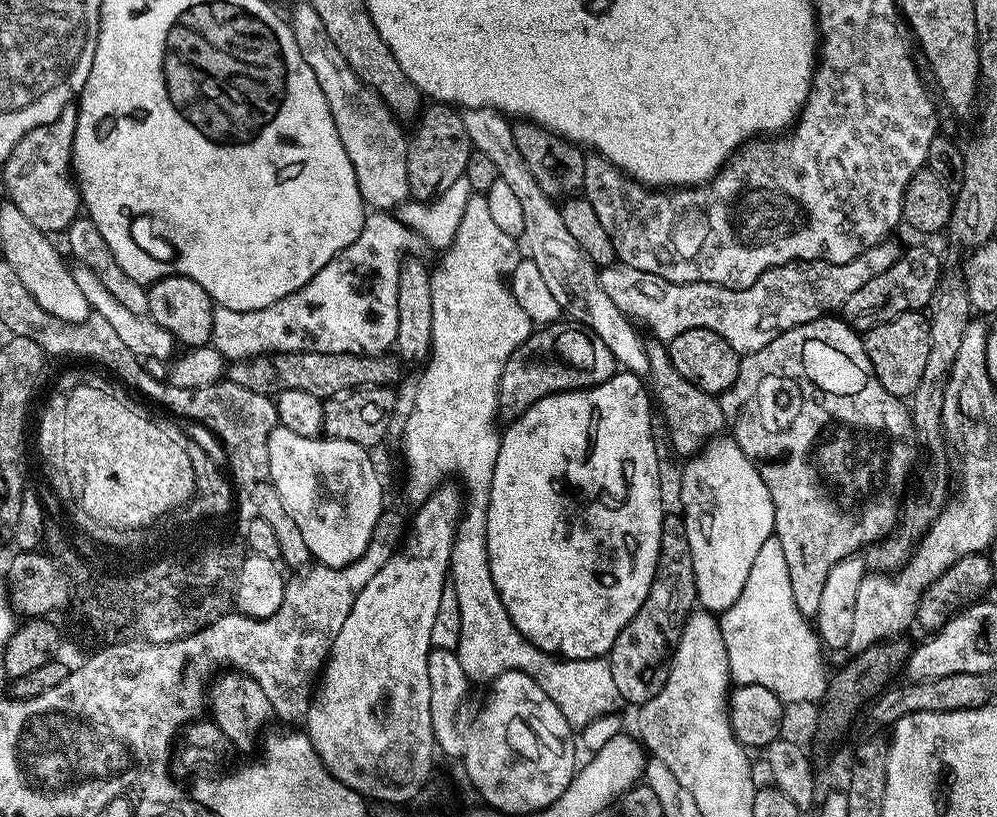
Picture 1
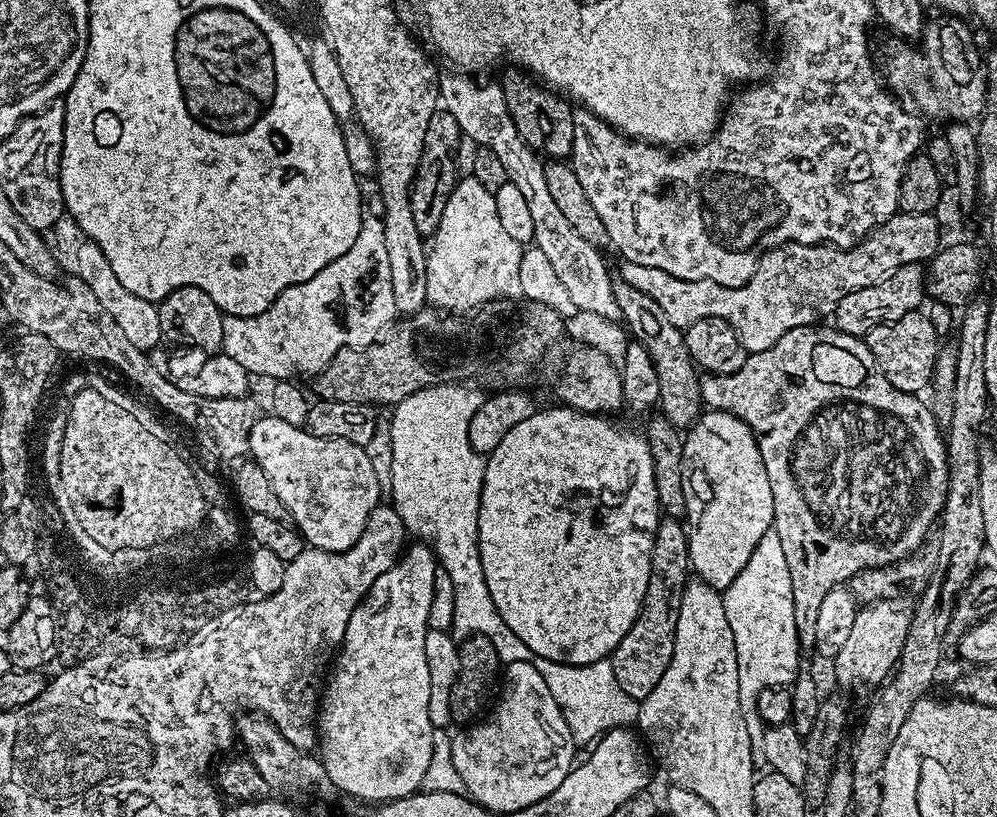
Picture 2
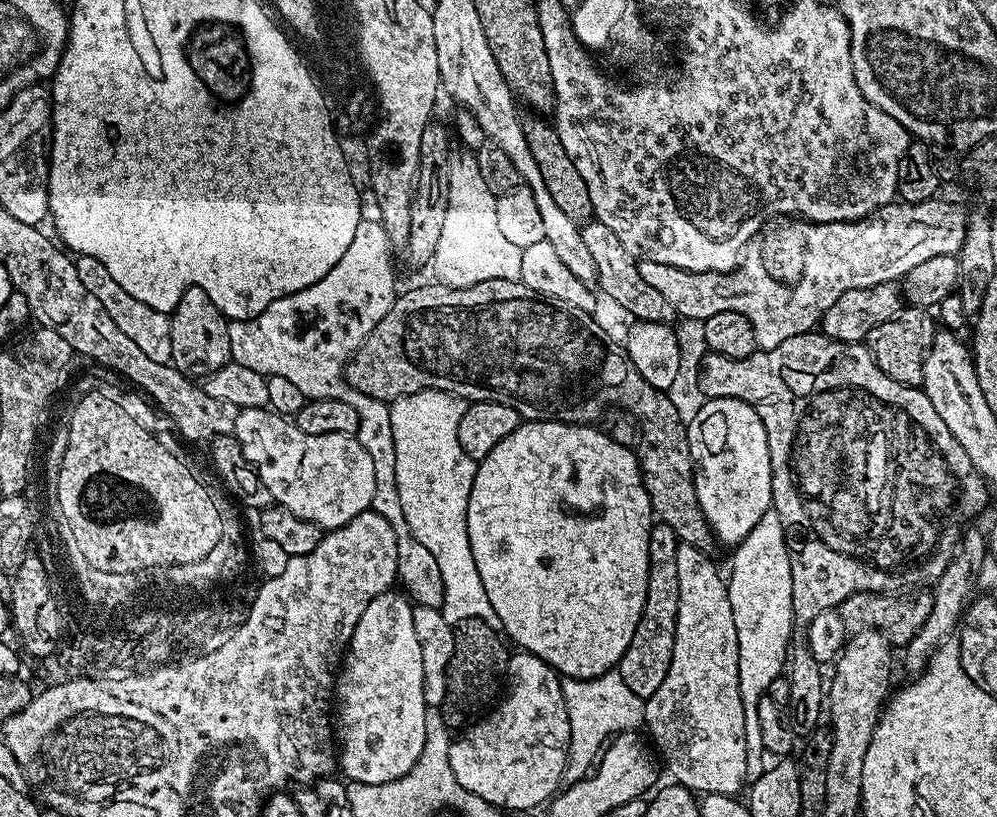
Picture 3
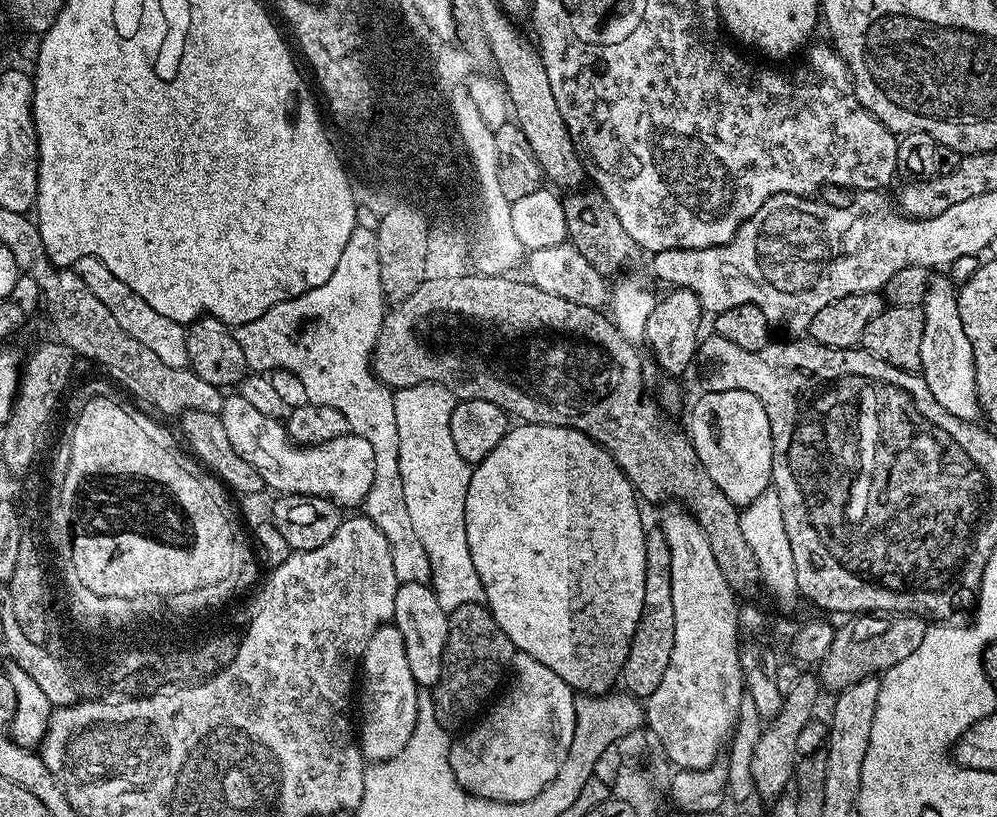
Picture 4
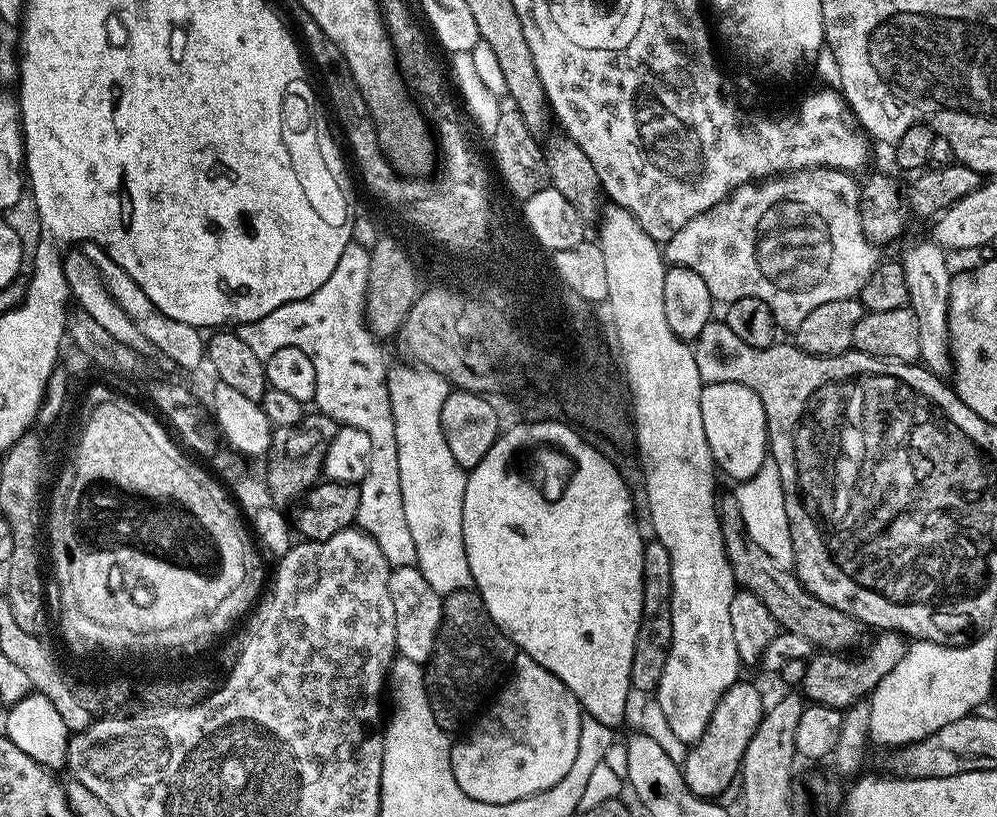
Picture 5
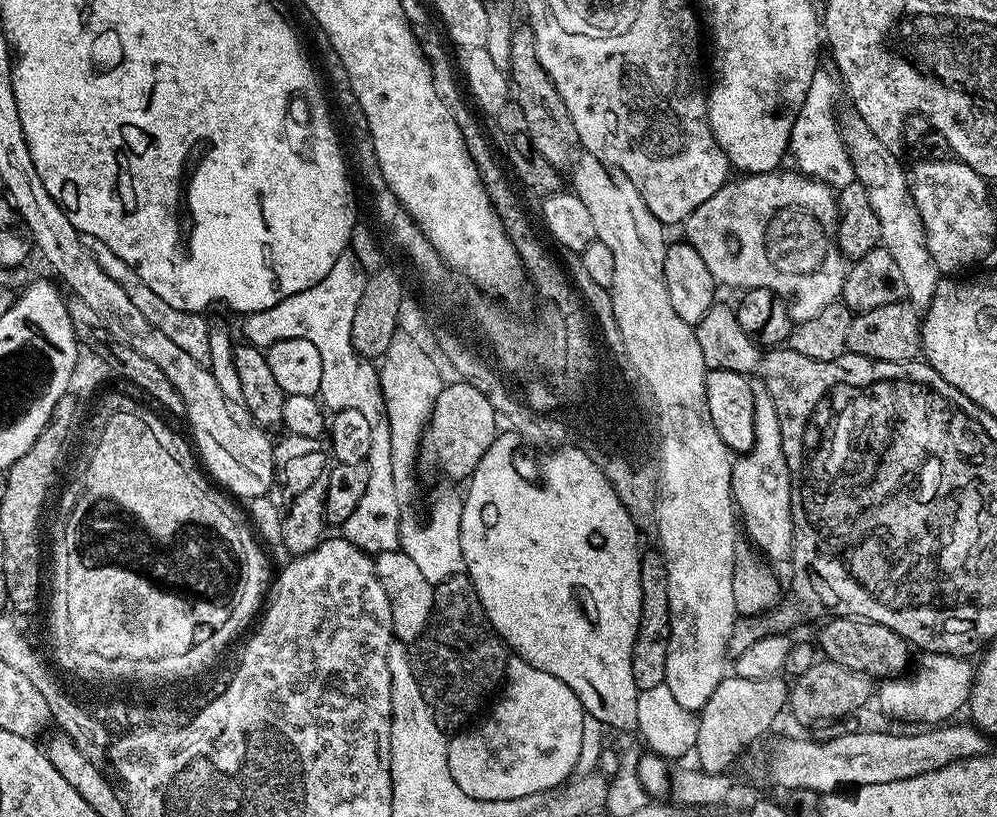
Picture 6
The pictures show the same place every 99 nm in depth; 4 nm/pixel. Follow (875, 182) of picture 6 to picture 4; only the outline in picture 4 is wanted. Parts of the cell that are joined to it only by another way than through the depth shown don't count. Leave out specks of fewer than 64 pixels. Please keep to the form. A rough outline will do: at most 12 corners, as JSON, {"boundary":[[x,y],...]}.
{"boundary":[[933,275],[924,295],[923,376],[934,402],[981,419],[974,350],[958,288]]}

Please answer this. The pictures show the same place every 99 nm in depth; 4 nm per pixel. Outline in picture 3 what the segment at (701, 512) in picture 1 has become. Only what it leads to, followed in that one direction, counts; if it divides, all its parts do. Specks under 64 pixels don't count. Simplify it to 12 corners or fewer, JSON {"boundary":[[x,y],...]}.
{"boundary":[[708,398],[687,421],[698,506],[721,545],[772,508],[766,426]]}

